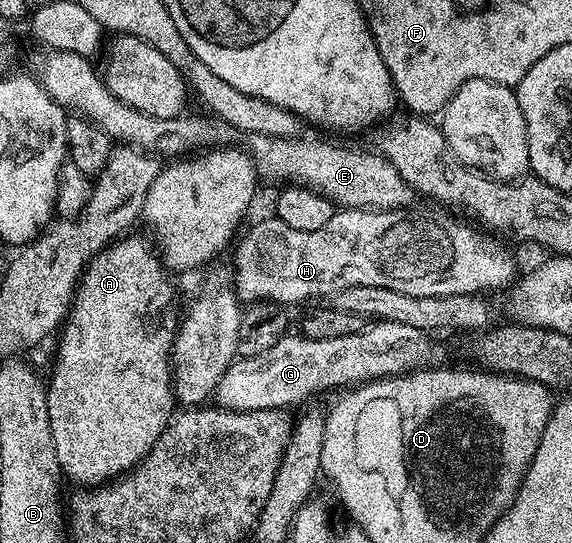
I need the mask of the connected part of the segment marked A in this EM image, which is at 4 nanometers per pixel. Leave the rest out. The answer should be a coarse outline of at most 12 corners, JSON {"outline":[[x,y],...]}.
{"outline":[[148,240],[89,260],[47,415],[104,485],[175,416],[173,281]]}

